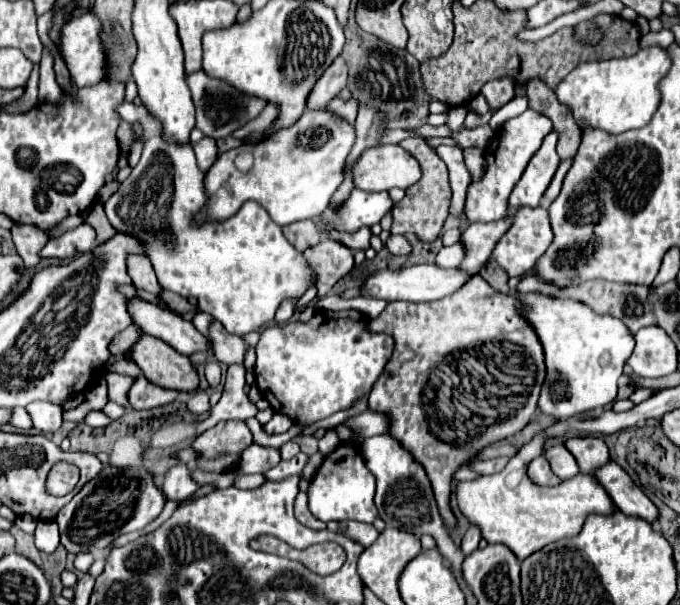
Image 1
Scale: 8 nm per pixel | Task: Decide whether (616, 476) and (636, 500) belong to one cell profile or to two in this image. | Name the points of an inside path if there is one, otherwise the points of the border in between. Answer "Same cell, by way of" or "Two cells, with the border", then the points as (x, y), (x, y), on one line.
Same cell, by way of (626, 481)

